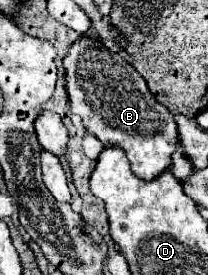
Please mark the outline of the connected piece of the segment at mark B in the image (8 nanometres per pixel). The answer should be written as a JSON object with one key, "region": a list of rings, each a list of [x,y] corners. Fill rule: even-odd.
{"region":[[[80,36],[68,50],[64,58],[66,68],[66,90],[70,96],[70,108],[84,122],[84,128],[98,136],[104,144],[122,146],[132,170],[148,180],[172,166],[172,154],[178,146],[176,142],[176,122],[174,116],[152,96],[146,80],[120,58],[120,52],[106,48],[94,36]]]}

